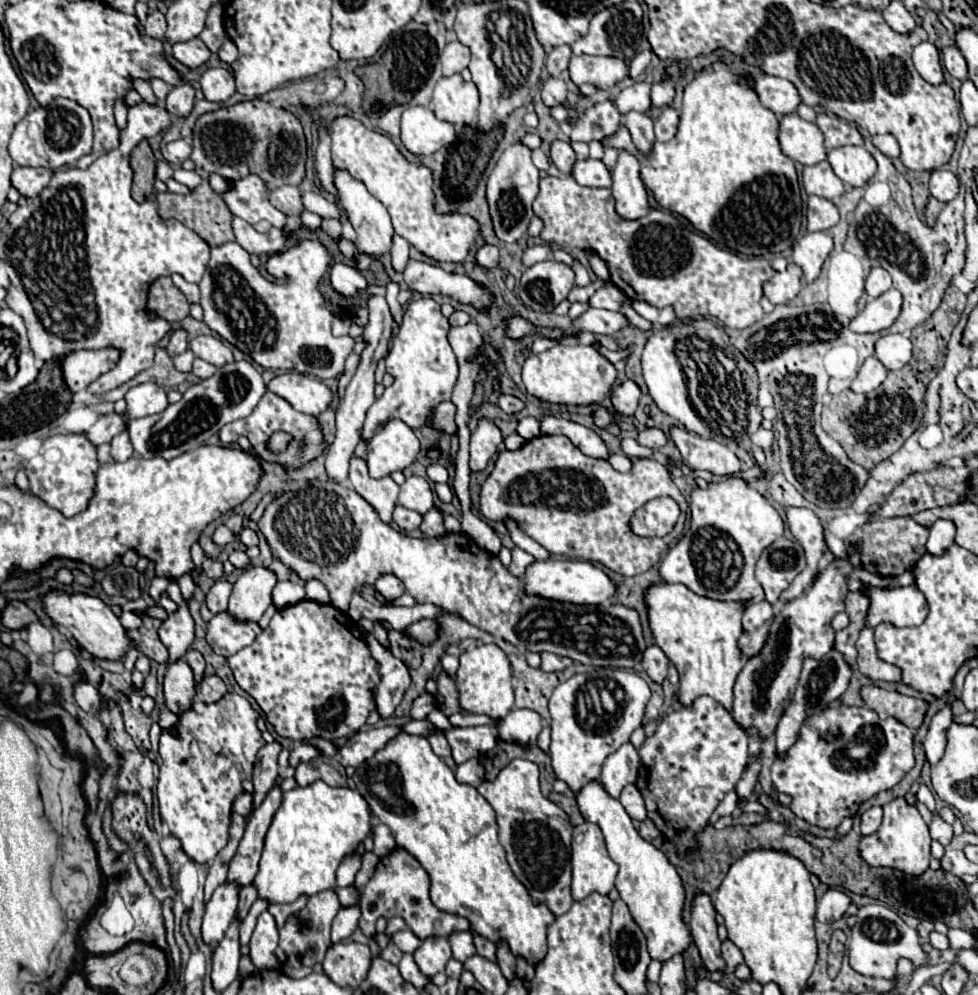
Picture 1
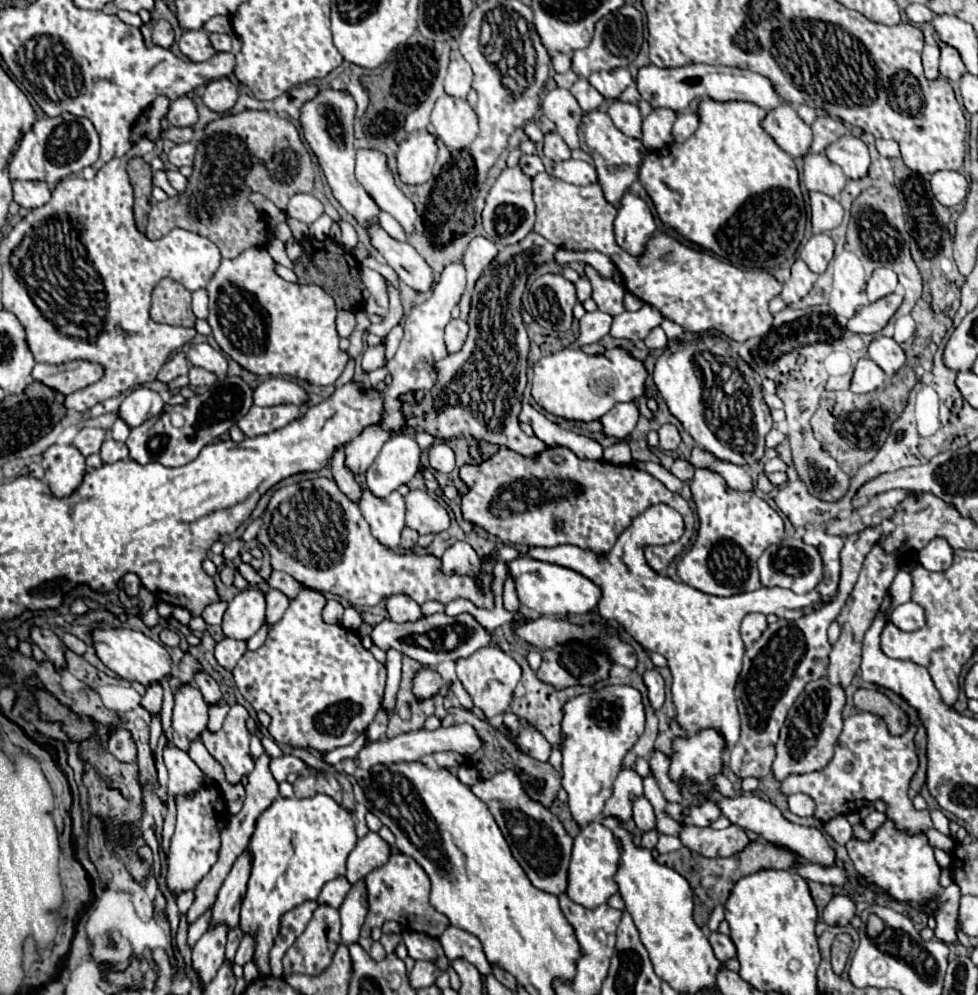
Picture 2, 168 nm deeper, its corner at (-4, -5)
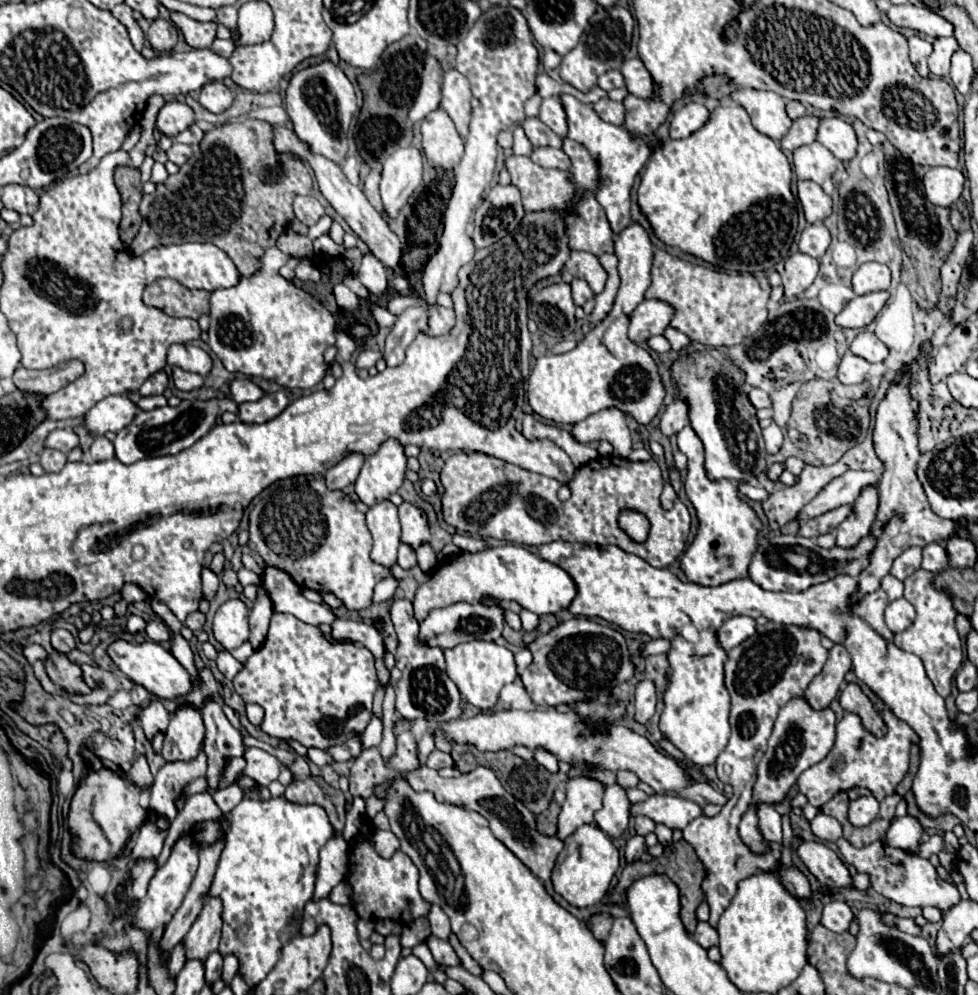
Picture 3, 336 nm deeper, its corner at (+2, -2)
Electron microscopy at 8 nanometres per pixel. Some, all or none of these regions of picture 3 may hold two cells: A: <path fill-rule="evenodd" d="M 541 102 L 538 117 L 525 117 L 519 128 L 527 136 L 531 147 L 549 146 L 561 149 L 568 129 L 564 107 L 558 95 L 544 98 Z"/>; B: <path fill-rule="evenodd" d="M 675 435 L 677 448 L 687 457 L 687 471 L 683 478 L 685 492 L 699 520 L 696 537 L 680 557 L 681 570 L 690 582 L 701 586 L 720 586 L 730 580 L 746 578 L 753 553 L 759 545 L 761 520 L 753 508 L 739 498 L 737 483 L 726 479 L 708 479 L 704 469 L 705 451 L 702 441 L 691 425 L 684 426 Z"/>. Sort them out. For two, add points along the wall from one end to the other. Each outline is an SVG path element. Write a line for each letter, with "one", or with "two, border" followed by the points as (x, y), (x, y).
A: two, border (537, 118), (550, 128), (562, 138)
B: one

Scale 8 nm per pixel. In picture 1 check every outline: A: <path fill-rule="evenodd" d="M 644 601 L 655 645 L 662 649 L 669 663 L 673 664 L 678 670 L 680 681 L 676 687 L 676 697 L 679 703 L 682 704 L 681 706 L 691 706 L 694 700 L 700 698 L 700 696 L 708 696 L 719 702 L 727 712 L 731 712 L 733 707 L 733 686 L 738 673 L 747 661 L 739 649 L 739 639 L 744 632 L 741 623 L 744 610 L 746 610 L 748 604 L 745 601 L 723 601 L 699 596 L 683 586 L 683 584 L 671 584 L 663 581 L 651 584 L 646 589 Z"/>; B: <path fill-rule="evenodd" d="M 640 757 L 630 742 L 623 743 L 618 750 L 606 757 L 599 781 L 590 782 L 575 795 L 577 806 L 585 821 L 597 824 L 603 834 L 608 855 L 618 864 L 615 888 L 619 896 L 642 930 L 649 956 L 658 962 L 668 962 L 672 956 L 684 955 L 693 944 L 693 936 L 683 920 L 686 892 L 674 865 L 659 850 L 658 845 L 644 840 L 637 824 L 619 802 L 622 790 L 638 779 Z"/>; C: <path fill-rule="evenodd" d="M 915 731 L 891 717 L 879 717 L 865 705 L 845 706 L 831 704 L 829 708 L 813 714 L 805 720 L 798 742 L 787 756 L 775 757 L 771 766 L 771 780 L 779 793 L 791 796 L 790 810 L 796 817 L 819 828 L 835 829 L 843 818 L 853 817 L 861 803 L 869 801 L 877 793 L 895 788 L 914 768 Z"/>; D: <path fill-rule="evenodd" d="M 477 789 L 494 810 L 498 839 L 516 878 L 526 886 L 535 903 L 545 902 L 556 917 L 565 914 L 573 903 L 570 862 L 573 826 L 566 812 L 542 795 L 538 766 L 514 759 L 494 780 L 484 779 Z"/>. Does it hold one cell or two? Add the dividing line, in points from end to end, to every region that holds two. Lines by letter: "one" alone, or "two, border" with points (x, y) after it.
A: one
B: two, border (599, 780), (599, 783), (613, 797), (618, 799)
C: one
D: one

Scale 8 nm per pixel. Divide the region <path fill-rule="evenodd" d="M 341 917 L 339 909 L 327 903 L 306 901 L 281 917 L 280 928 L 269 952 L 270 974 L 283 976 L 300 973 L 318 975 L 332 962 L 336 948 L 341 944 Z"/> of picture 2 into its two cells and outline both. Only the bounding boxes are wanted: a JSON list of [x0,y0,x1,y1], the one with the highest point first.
[[269,900,318,979],[282,903,341,976]]

